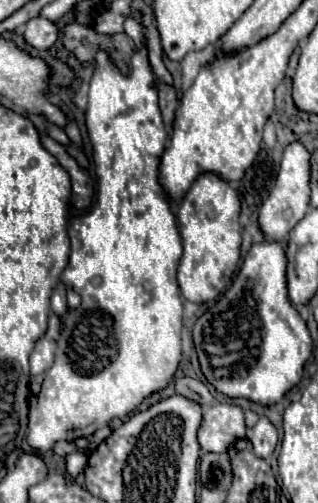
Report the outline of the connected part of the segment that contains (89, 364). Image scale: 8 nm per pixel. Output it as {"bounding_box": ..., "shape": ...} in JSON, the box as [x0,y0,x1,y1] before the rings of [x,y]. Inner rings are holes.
{"bounding_box":[28,45,182,451],"shape":[[[144,45],[134,51],[128,75],[120,73],[106,49],[98,49],[88,91],[86,125],[94,147],[98,175],[96,205],[90,213],[70,223],[70,261],[60,277],[66,287],[80,293],[82,307],[62,317],[62,337],[58,341],[56,361],[44,373],[40,391],[30,397],[28,443],[38,451],[48,451],[60,439],[76,441],[88,437],[116,417],[124,419],[146,397],[166,387],[178,369],[182,355],[182,299],[176,283],[182,239],[176,227],[176,217],[170,211],[168,195],[158,181],[166,131],[158,109],[156,79]]]}

